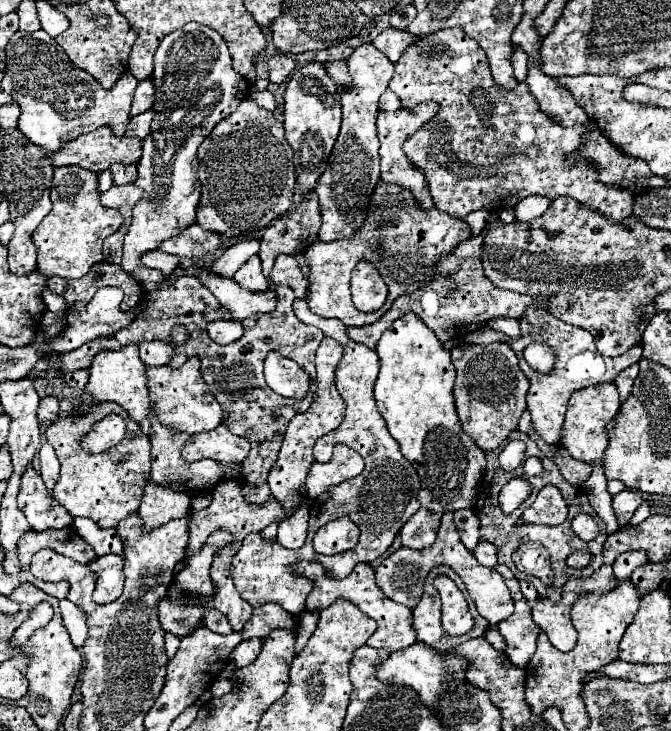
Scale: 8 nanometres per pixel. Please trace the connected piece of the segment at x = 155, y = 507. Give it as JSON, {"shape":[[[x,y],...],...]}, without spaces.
{"shape":[[[149,483],[143,491],[143,499],[139,505],[139,515],[145,527],[153,529],[169,523],[171,519],[181,519],[189,513],[191,499],[169,487],[161,487],[157,483]]]}

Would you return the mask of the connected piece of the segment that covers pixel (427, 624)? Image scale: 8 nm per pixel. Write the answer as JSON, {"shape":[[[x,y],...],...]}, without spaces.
{"shape":[[[437,567],[437,569],[433,569],[431,575],[433,577],[425,587],[425,593],[423,593],[419,605],[413,609],[413,629],[417,633],[417,641],[443,653],[443,651],[451,651],[453,647],[457,647],[469,639],[485,635],[485,631],[489,629],[489,623],[485,623],[485,619],[481,619],[473,601],[469,601],[469,609],[475,619],[475,629],[463,637],[451,637],[443,631],[443,627],[441,627],[441,597],[433,585],[433,579],[435,579],[435,575],[447,575],[449,579],[453,579],[457,583],[461,593],[465,593],[465,585],[463,585],[461,577],[449,567]]]}

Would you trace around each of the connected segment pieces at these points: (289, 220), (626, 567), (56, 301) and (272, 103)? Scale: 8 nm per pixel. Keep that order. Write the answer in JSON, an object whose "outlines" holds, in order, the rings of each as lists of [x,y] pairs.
{"outlines":[[[[309,193],[309,199],[301,201],[295,213],[275,219],[265,229],[259,249],[259,257],[263,261],[263,273],[269,275],[269,267],[273,267],[273,259],[279,253],[305,251],[311,243],[315,243],[319,225],[321,225],[321,215],[317,207],[317,195]]],[[[629,551],[629,553],[621,553],[615,563],[613,563],[613,573],[617,579],[629,579],[629,575],[647,563],[647,555],[645,551]]],[[[45,289],[45,293],[43,293],[43,301],[49,311],[67,311],[65,301],[59,299],[59,295],[53,295],[49,289]]],[[[251,87],[249,97],[251,97],[253,101],[257,101],[257,105],[259,105],[259,107],[263,107],[263,109],[267,109],[267,111],[271,111],[271,113],[275,113],[275,111],[277,111],[277,101],[275,101],[275,95],[273,95],[273,93],[269,93],[269,91],[257,93],[257,91]]]]}

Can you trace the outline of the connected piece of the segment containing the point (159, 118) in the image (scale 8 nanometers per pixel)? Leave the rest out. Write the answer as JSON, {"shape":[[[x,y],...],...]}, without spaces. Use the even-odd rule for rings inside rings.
{"shape":[[[187,23],[161,41],[155,53],[153,85],[153,133],[143,139],[143,157],[137,163],[139,177],[135,181],[143,189],[143,197],[133,207],[133,223],[125,235],[121,261],[127,273],[141,267],[141,255],[159,249],[163,241],[181,235],[195,223],[201,199],[195,153],[213,127],[229,117],[249,91],[249,81],[231,67],[225,39],[215,29],[197,23]]]}

